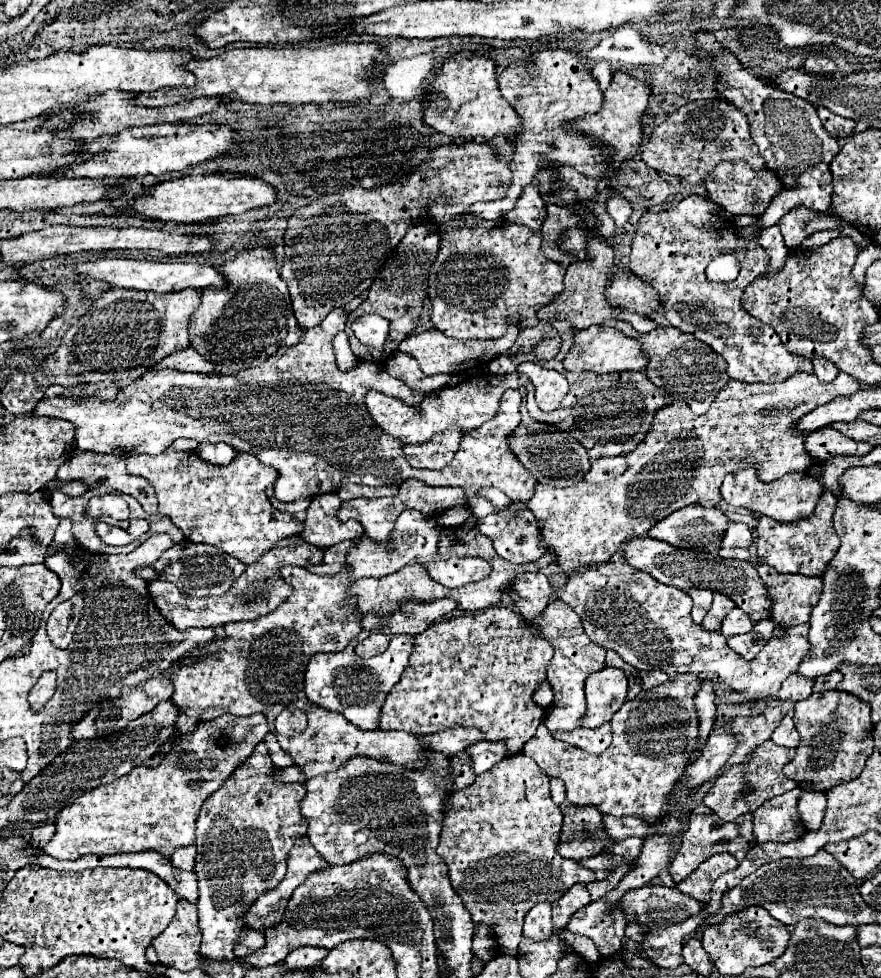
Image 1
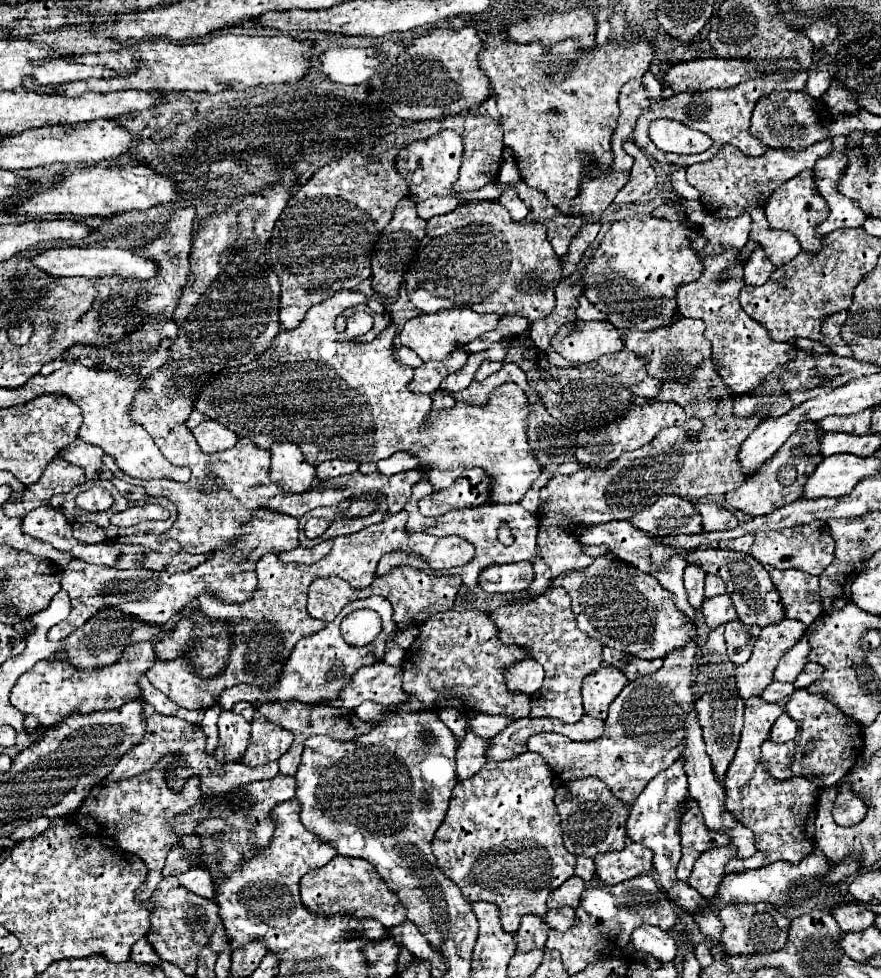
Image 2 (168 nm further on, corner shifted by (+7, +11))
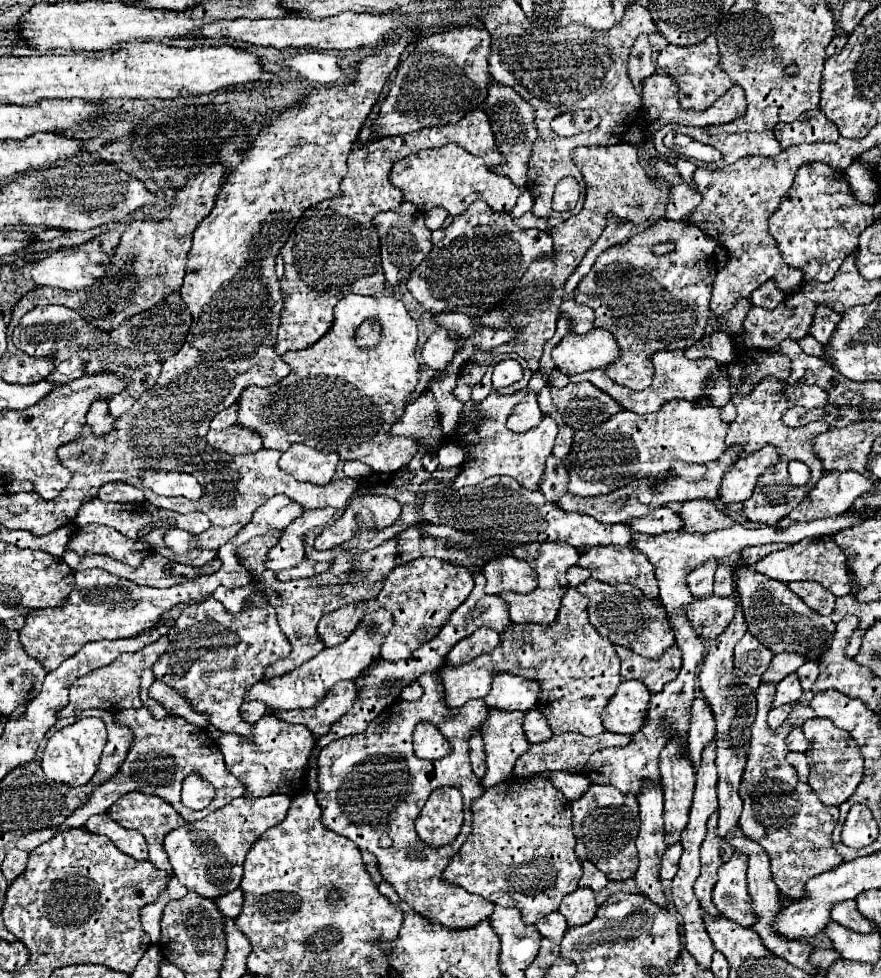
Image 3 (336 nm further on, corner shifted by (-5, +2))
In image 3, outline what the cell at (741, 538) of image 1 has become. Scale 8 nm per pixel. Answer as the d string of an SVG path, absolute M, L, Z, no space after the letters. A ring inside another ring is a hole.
M690 500L678 510L678 514L682 516L686 532L708 532L736 524L728 514L716 510L714 504L708 504L708 500Z

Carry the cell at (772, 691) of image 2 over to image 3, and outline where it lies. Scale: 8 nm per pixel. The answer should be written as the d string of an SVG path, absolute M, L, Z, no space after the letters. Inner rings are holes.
M784 704L784 706L772 708L770 714L768 714L768 726L770 728L778 728L786 720L786 716L788 716L790 710L792 710L792 704Z

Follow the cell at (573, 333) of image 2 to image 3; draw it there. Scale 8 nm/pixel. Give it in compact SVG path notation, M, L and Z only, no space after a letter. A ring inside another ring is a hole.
M592 328L586 334L570 332L552 350L556 368L564 374L604 368L618 356L620 346L616 346L616 340L612 338L612 334L608 334L608 330L600 328Z

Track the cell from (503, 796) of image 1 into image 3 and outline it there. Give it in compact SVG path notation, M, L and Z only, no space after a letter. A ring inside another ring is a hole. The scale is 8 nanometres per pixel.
M544 774L532 778L510 778L488 788L476 802L472 802L472 834L462 848L452 856L444 870L444 880L462 886L470 894L478 894L492 904L514 906L520 910L526 924L534 924L546 914L558 910L562 898L578 888L582 876L582 862L574 854L574 832L570 802L552 786ZM524 910L536 910L536 918L528 918Z

